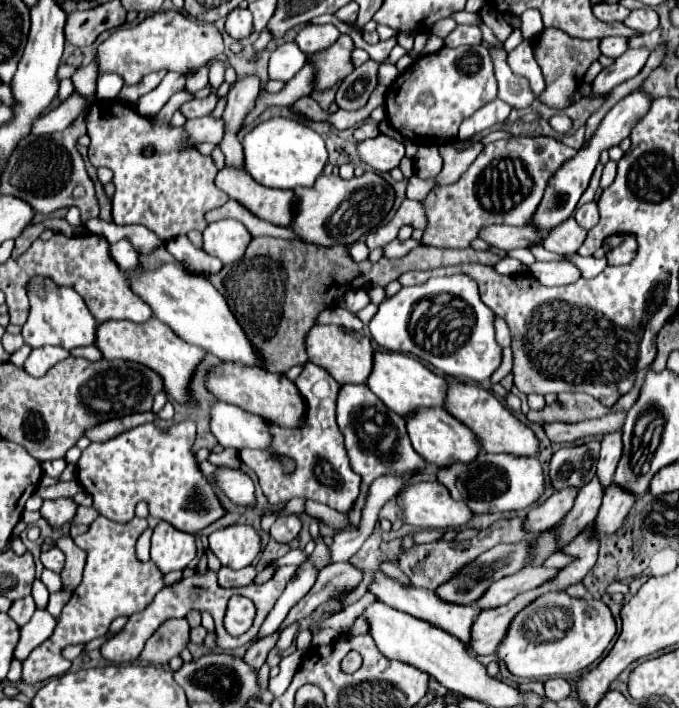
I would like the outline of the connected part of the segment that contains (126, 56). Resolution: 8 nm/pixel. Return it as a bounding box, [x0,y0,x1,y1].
[96,10,224,84]

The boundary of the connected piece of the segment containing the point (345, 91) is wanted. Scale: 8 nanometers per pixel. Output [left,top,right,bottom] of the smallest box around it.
[336,60,380,110]

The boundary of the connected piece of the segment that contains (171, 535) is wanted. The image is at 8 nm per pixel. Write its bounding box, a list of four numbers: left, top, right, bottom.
[152,522,196,570]

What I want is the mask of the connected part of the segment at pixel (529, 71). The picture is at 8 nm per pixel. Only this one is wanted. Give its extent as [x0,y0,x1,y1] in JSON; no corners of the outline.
[508,40,544,96]

